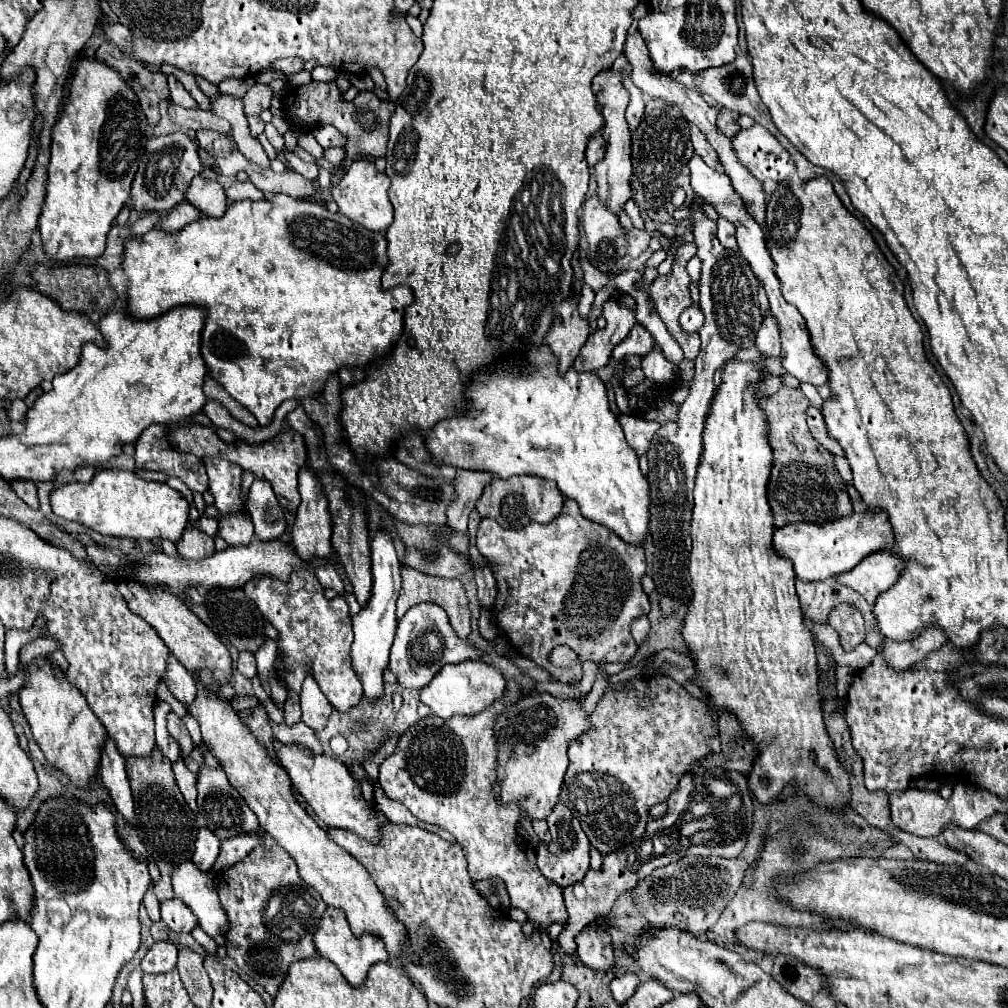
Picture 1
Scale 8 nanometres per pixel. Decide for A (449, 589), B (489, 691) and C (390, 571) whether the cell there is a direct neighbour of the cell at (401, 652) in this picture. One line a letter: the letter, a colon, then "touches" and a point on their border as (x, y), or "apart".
A: touches (443, 610)
B: touches (445, 664)
C: touches (391, 643)

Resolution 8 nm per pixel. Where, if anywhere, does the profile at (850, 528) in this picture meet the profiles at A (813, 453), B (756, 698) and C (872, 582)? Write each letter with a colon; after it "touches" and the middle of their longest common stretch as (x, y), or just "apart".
A: touches (816, 522)
B: touches (782, 554)
C: touches (862, 560)

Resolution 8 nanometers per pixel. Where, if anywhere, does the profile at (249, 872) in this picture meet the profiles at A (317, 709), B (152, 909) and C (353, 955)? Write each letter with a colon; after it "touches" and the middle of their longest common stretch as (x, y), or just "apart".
A: apart
B: apart
C: touches (317, 929)

